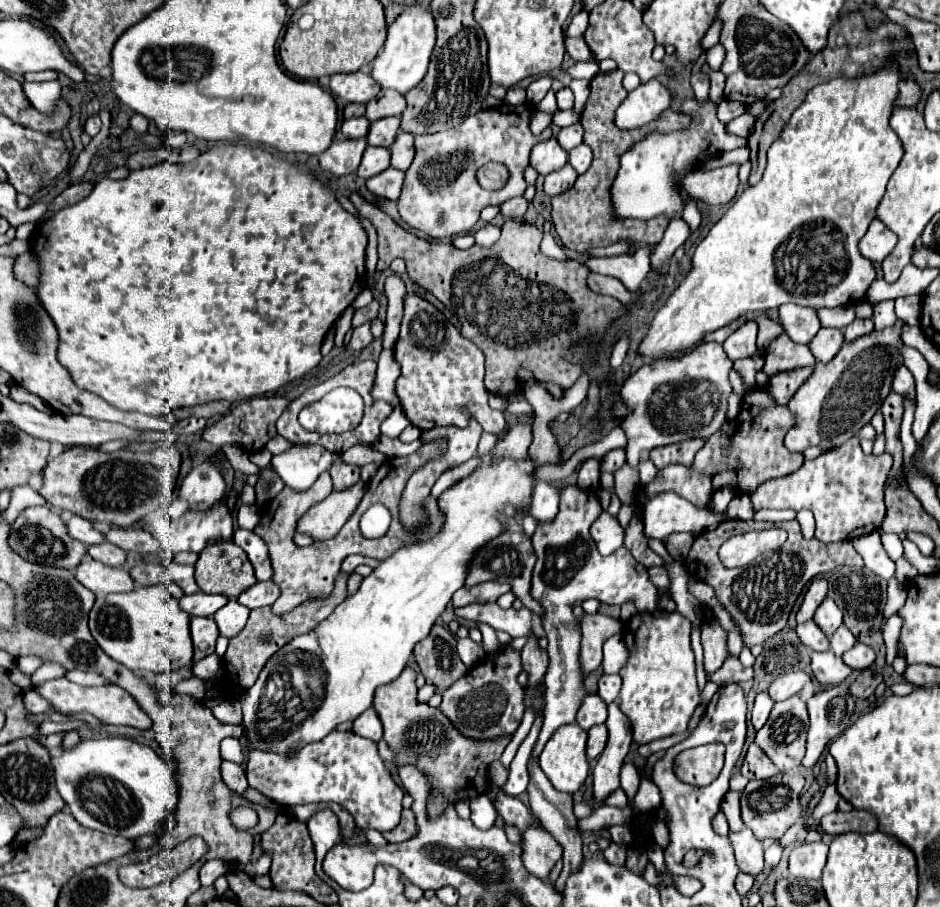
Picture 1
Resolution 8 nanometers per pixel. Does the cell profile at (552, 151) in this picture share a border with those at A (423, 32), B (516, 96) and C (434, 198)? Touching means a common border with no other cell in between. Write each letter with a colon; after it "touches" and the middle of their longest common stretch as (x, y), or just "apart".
A: apart
B: apart
C: touches (534, 146)

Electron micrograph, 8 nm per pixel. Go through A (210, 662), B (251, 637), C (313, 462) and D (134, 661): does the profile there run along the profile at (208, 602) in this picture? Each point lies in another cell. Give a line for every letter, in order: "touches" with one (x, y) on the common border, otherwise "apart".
A: apart
B: apart
C: apart
D: touches (182, 609)

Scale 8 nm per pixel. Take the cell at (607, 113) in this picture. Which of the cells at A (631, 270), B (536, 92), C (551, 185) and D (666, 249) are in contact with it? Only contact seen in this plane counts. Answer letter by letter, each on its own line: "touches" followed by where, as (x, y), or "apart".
A: touches (643, 246)
B: apart
C: touches (565, 190)
D: touches (662, 235)

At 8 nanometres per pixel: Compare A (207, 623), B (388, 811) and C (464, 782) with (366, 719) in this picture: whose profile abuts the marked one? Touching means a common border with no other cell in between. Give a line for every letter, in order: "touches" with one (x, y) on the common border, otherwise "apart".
A: apart
B: touches (364, 736)
C: touches (380, 720)

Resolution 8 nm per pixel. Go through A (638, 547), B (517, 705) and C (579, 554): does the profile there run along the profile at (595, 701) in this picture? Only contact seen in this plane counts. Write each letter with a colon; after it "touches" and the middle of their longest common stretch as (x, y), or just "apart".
A: apart
B: apart
C: touches (578, 707)

